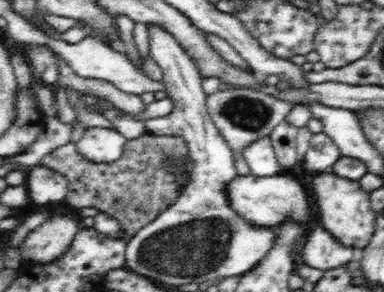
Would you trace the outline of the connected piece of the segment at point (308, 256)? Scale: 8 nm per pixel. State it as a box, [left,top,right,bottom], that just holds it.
[300,226,353,271]

